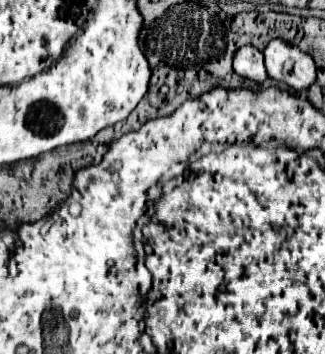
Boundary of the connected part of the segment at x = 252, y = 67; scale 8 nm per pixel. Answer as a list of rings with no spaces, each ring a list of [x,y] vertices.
[[[242,46],[236,54],[234,54],[234,70],[244,76],[244,78],[252,78],[256,82],[262,82],[268,78],[266,68],[264,68],[264,58],[262,52],[254,46]]]

